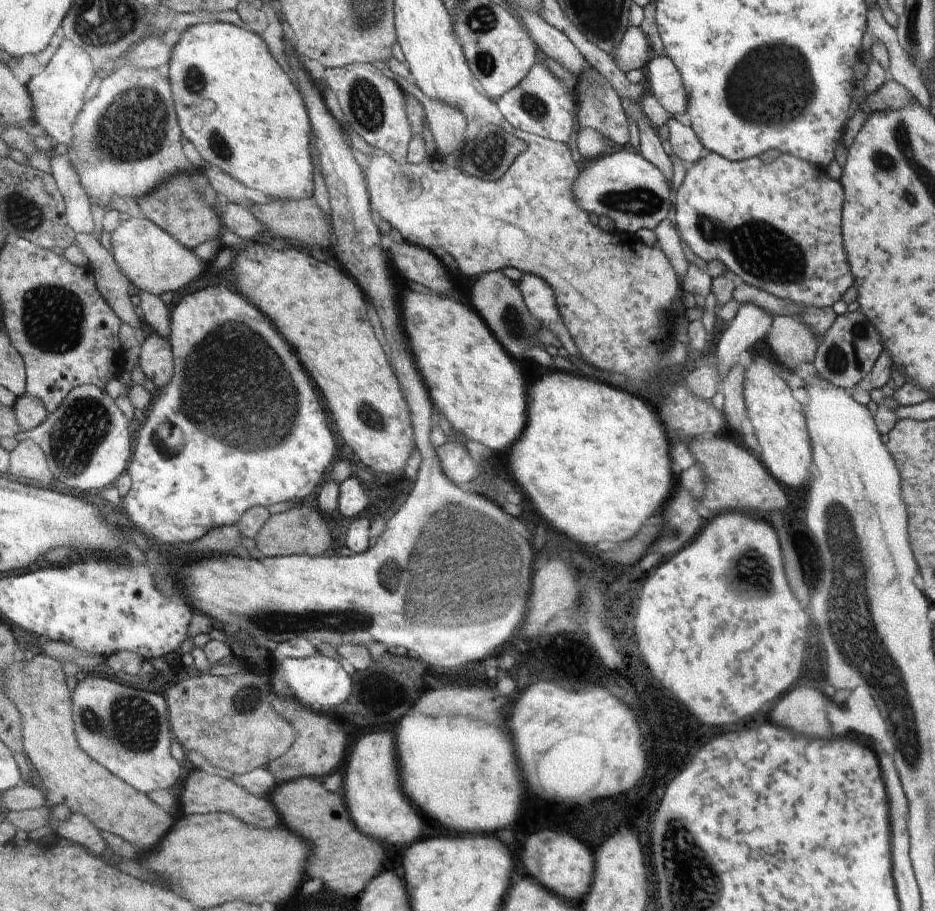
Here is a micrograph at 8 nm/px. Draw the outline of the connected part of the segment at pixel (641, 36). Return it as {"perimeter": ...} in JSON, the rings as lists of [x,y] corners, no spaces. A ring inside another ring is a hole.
{"perimeter":[[[631,26],[622,44],[618,46],[618,50],[612,54],[612,58],[616,60],[616,64],[620,65],[622,72],[627,74],[632,70],[641,70],[649,64],[650,50],[652,46],[650,46],[648,34],[641,27]]]}

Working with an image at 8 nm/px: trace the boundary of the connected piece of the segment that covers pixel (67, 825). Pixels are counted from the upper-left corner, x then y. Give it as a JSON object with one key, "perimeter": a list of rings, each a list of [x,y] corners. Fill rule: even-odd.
{"perimeter":[[[76,813],[65,822],[55,822],[53,830],[70,842],[80,842],[81,845],[90,846],[96,854],[104,854],[108,850],[108,842],[102,830],[98,830],[98,826],[82,814]]]}

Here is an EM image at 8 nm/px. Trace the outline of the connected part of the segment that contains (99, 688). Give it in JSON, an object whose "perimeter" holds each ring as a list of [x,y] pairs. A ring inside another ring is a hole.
{"perimeter":[[[88,676],[79,681],[73,699],[76,734],[92,758],[98,758],[98,762],[106,764],[108,770],[114,770],[114,774],[126,778],[126,782],[146,794],[156,790],[172,790],[180,784],[185,773],[182,763],[174,758],[172,752],[176,736],[171,723],[170,703],[162,694],[125,686],[102,676]]]}

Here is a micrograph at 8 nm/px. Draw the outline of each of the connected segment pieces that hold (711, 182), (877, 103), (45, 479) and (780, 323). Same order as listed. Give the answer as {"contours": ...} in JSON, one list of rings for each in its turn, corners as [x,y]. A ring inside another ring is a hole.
{"contours":[[[[706,152],[702,161],[689,167],[686,178],[678,191],[677,202],[674,204],[673,219],[677,224],[683,240],[689,245],[691,250],[700,256],[705,262],[710,260],[720,260],[724,266],[733,272],[736,278],[742,282],[756,286],[760,290],[766,290],[778,298],[792,300],[794,304],[806,304],[806,306],[816,306],[816,308],[832,307],[835,302],[841,300],[844,292],[853,285],[854,278],[850,274],[848,262],[846,262],[846,252],[842,246],[842,208],[844,204],[844,189],[841,182],[832,180],[826,170],[819,166],[812,166],[810,162],[800,160],[790,154],[782,154],[772,162],[762,162],[759,157],[747,158],[732,162],[722,155],[714,152]]],[[[890,79],[882,84],[874,94],[867,94],[865,101],[872,112],[884,112],[884,110],[900,110],[912,100],[912,97],[908,89]]],[[[32,439],[21,441],[18,448],[11,452],[11,474],[15,476],[24,476],[24,478],[30,478],[30,480],[38,480],[38,482],[44,485],[52,484],[58,477],[54,474],[52,468],[50,468],[46,450]]],[[[794,316],[773,318],[767,336],[768,344],[787,369],[789,365],[786,360],[797,367],[813,362],[820,341],[808,324],[800,322]]]]}

